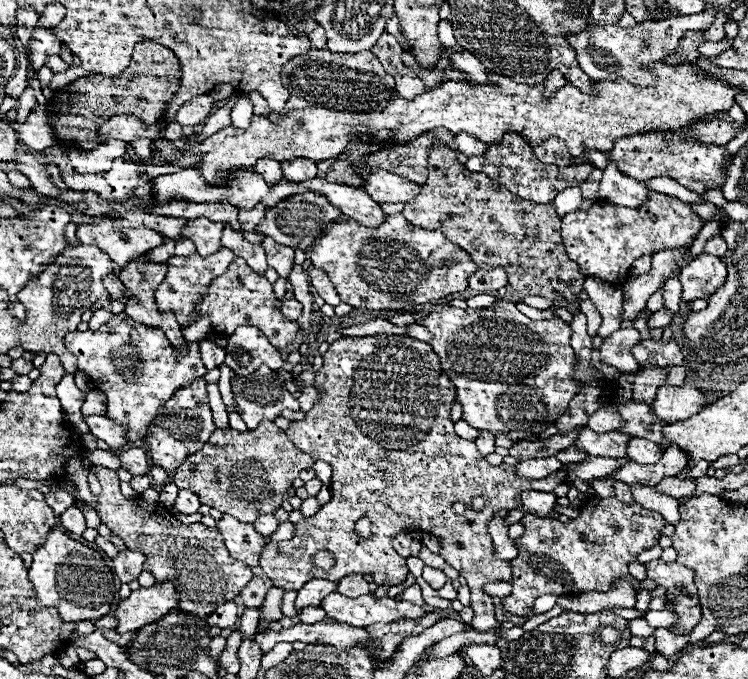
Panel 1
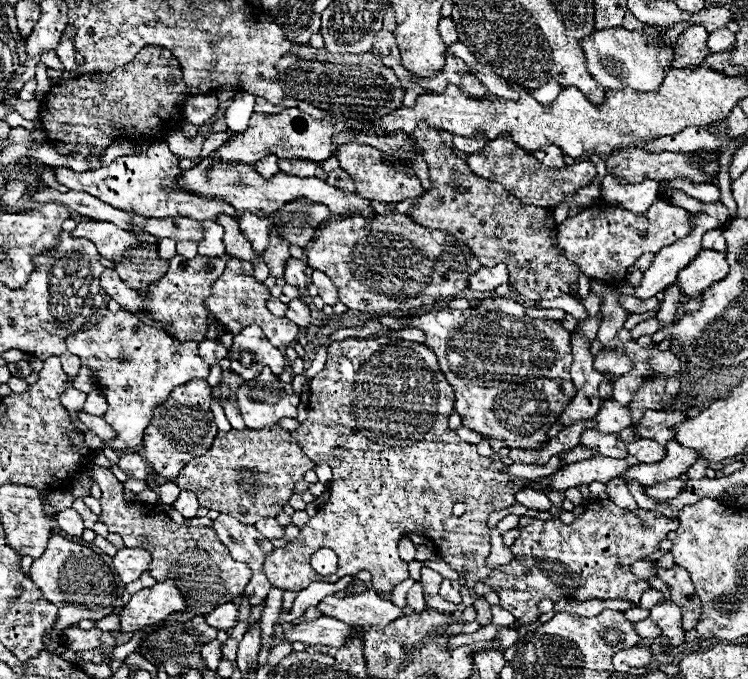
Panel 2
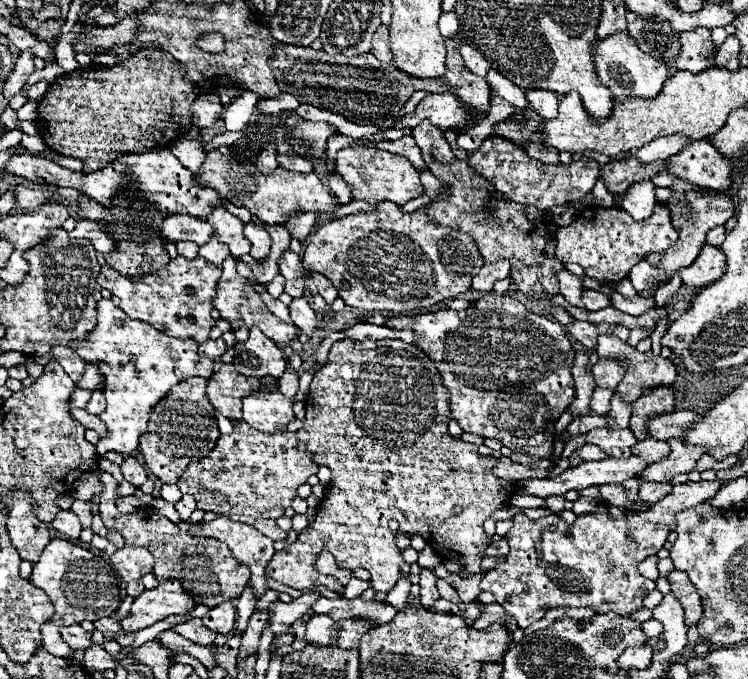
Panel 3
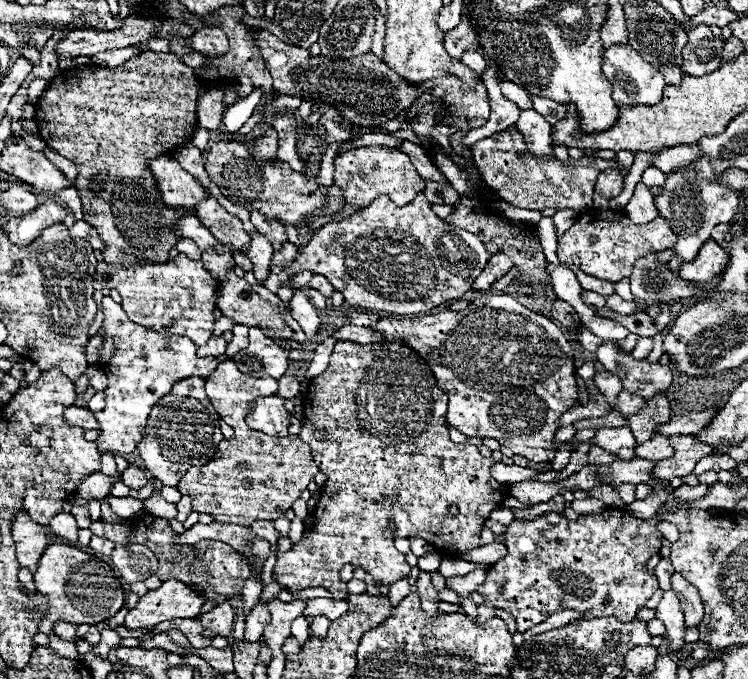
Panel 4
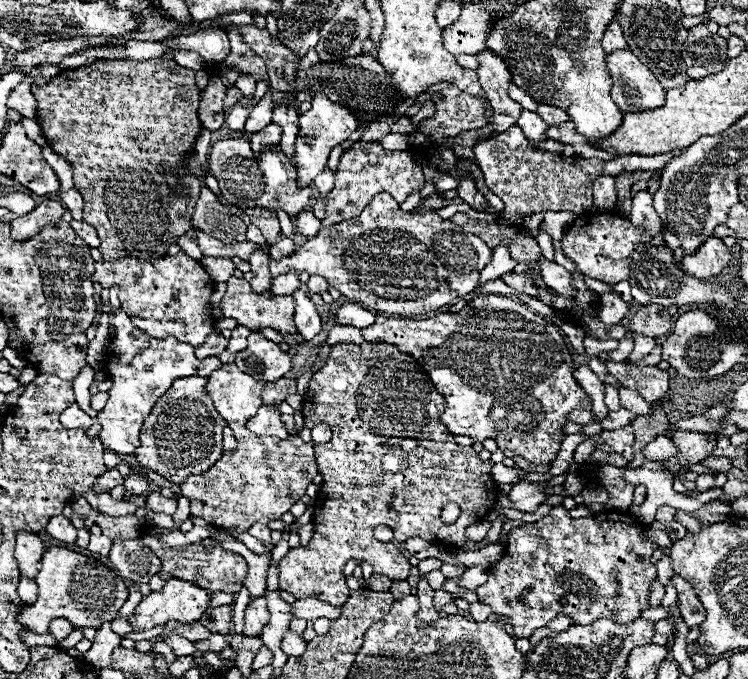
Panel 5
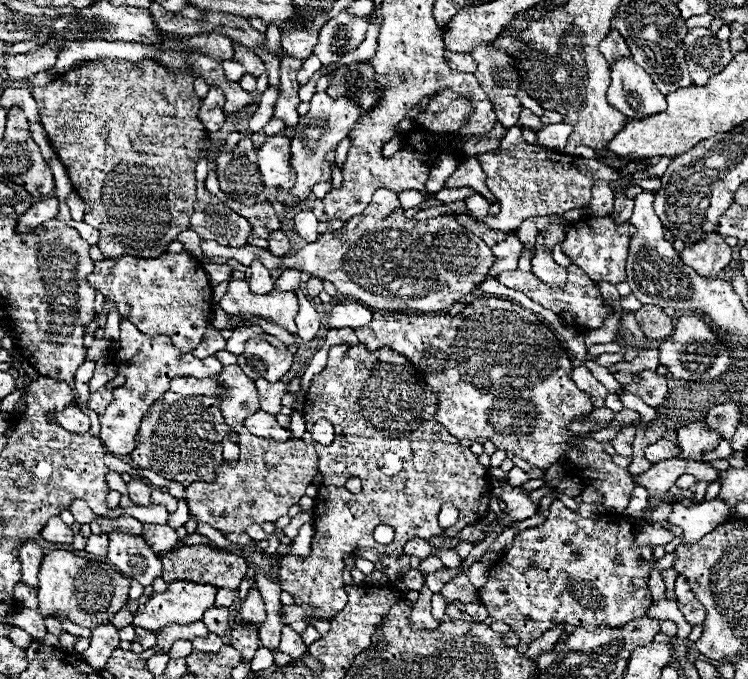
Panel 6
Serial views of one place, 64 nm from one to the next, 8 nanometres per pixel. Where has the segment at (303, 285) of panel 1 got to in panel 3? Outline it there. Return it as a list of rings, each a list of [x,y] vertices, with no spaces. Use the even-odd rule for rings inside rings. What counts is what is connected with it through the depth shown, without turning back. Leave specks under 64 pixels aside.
[[[290,248],[282,254],[282,258],[278,260],[278,268],[280,268],[280,274],[286,278],[286,280],[294,280],[294,278],[302,278],[306,274],[306,270],[300,266],[300,256],[294,254]]]

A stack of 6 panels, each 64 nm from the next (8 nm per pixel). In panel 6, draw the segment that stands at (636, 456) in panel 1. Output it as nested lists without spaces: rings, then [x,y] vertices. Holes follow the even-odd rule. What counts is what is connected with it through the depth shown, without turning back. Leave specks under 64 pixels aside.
[[[660,438],[656,444],[650,444],[648,448],[646,448],[646,458],[654,464],[654,462],[662,462],[662,460],[666,460],[666,458],[678,458],[678,454],[680,454],[680,448],[674,444],[674,442],[670,442],[670,440],[664,440],[664,438]]]

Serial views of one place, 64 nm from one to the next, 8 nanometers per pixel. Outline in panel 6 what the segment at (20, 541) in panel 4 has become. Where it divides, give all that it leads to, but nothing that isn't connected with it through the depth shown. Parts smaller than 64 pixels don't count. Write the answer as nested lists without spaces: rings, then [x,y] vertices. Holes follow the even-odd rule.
[[[28,540],[20,548],[20,562],[22,562],[22,582],[26,586],[38,588],[38,570],[42,562],[42,550],[38,548],[36,540]]]

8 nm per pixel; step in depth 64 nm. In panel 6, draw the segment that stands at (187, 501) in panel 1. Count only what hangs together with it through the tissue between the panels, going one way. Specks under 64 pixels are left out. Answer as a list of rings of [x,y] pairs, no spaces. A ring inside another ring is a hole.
[[[180,500],[178,502],[178,508],[176,508],[176,512],[172,512],[170,516],[168,516],[168,526],[172,526],[174,530],[176,528],[180,528],[180,526],[184,526],[186,522],[190,520],[190,512],[188,512],[188,506],[186,506],[186,502],[184,500]]]

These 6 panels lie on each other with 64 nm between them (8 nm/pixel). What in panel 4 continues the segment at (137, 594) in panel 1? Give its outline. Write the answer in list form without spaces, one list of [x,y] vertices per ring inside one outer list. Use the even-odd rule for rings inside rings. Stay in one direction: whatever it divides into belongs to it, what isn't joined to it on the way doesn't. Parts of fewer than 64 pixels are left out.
[[[170,578],[160,588],[150,590],[142,596],[134,610],[126,616],[128,630],[150,630],[152,626],[176,620],[176,618],[198,618],[204,606],[204,598],[184,582]]]

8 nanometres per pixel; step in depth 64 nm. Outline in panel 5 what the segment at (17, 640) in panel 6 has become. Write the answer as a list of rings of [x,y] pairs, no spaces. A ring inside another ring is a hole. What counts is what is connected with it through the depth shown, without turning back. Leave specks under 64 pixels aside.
[[[22,632],[20,634],[20,638],[22,638],[22,642],[26,644],[26,646],[58,646],[58,640],[50,634],[50,632],[46,632],[46,634],[30,634],[30,632]]]

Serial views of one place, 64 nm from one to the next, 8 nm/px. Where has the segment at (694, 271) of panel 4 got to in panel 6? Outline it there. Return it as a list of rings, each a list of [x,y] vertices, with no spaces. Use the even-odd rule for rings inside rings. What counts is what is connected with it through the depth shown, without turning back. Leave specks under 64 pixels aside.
[[[708,232],[702,240],[686,244],[686,248],[680,252],[680,258],[686,262],[686,266],[692,266],[698,274],[708,278],[716,276],[730,264],[732,248],[718,232]]]

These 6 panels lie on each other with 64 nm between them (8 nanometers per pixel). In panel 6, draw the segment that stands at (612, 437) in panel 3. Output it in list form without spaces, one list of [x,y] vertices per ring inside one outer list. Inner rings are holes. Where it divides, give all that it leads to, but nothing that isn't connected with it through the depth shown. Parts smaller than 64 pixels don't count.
[[[634,426],[620,430],[616,434],[616,438],[610,440],[610,444],[616,448],[616,454],[630,458],[632,456],[632,440],[634,440],[634,436],[636,436],[636,428]]]

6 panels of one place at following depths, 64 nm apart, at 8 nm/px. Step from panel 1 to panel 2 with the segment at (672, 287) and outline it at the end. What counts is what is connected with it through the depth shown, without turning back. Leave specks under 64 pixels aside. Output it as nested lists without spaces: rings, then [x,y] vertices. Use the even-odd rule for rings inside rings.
[[[674,286],[672,290],[666,292],[666,298],[664,298],[664,302],[662,302],[662,306],[660,306],[658,314],[656,314],[656,318],[660,322],[660,328],[664,328],[666,324],[674,322],[674,316],[676,316],[678,304],[680,304],[680,296],[682,296],[682,292],[680,292],[678,286]]]

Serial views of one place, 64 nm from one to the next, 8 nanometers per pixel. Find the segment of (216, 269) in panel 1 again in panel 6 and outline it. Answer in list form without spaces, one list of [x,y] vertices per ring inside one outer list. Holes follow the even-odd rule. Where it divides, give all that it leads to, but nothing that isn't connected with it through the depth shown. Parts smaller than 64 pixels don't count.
[[[164,252],[158,258],[136,258],[136,256],[120,256],[114,260],[96,260],[94,262],[94,272],[88,278],[88,284],[100,292],[106,300],[102,306],[102,312],[96,316],[98,328],[104,328],[106,316],[110,310],[118,310],[118,314],[124,320],[130,320],[132,324],[142,330],[142,334],[148,336],[170,336],[172,344],[184,352],[192,352],[198,342],[202,342],[204,330],[212,318],[212,286],[208,280],[208,274],[204,272],[202,264],[194,260],[188,252]]]

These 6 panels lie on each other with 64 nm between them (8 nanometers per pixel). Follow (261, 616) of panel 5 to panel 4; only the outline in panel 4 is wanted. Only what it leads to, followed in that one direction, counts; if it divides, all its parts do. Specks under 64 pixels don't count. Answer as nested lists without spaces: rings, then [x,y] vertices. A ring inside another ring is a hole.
[[[258,602],[250,614],[246,616],[246,632],[244,632],[244,638],[246,642],[256,642],[262,638],[262,630],[266,628],[266,624],[270,622],[270,614],[268,614],[268,608],[266,604]]]

